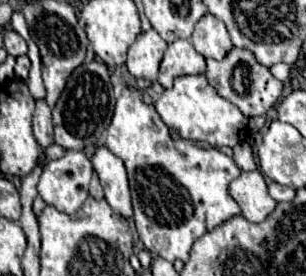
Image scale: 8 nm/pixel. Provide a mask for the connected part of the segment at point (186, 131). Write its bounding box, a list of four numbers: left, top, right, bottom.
[155,75,247,145]

